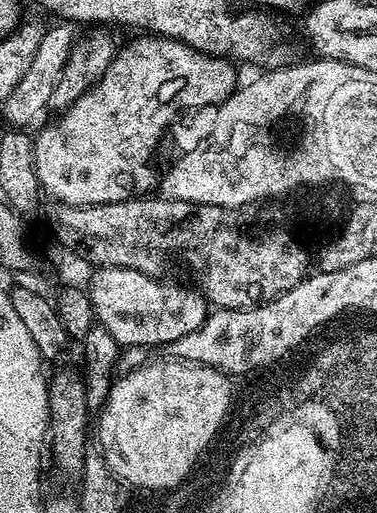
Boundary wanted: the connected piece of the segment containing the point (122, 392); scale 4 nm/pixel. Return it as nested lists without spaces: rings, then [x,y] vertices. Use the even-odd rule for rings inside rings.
[[[165,360],[142,365],[119,381],[117,378],[96,417],[98,447],[107,469],[119,482],[138,489],[141,485],[175,486],[195,453],[216,435],[224,411],[231,406],[227,392],[232,385],[221,369]]]

